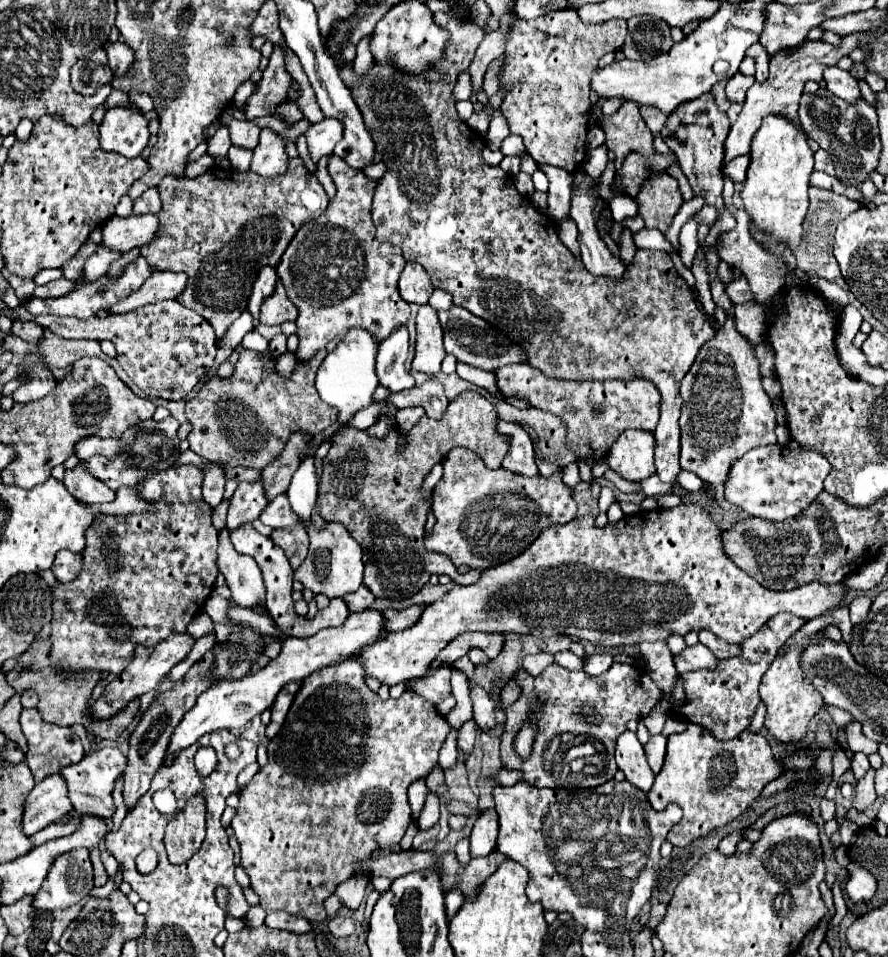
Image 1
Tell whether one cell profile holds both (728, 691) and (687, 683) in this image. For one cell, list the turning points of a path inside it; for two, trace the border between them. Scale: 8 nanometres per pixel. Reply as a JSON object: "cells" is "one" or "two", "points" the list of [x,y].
{"cells":"one","points":[[707,691]]}

